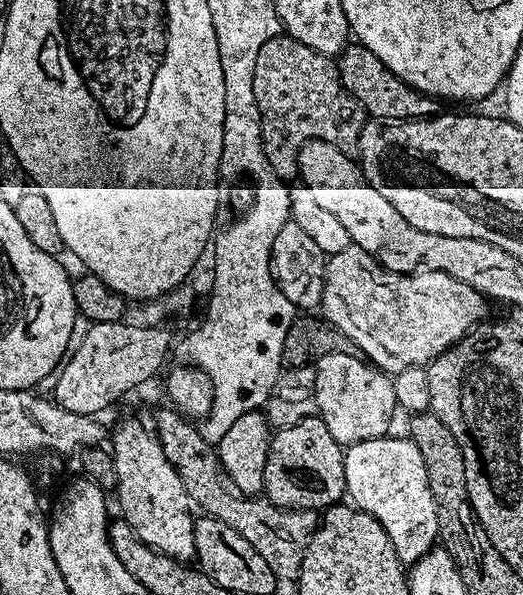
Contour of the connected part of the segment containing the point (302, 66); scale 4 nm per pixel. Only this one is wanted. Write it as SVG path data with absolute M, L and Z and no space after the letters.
M289 36L273 38L268 40L268 44L264 44L264 48L260 48L260 56L256 56L252 88L256 92L256 104L262 117L264 154L278 178L294 180L299 177L300 148L314 138L324 140L348 155L353 155L357 151L360 132L368 121L368 115L365 108L359 106L358 101L344 88L333 57L316 52L308 48L308 44L300 44L300 40Z

